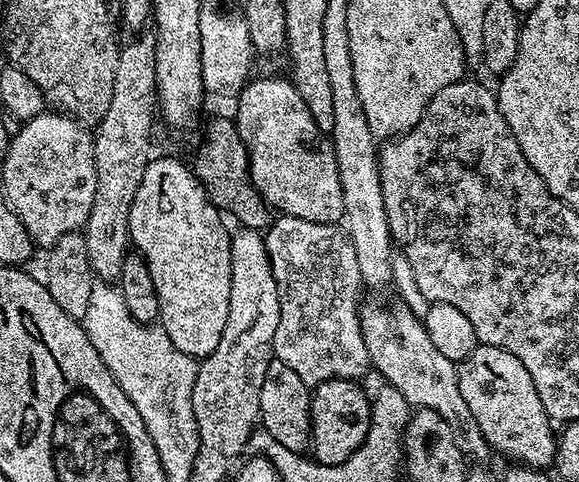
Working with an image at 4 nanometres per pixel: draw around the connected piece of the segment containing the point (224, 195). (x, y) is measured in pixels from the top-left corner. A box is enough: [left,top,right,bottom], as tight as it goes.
[193,118,273,233]

